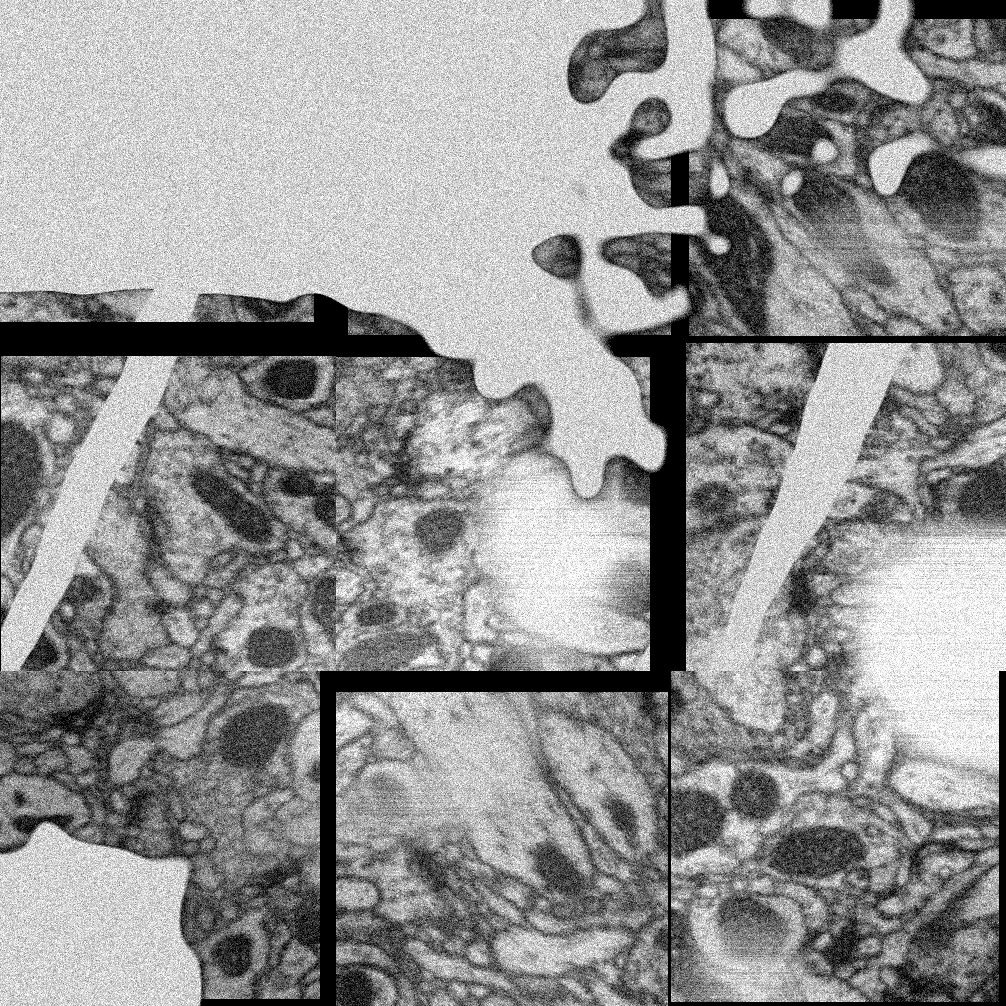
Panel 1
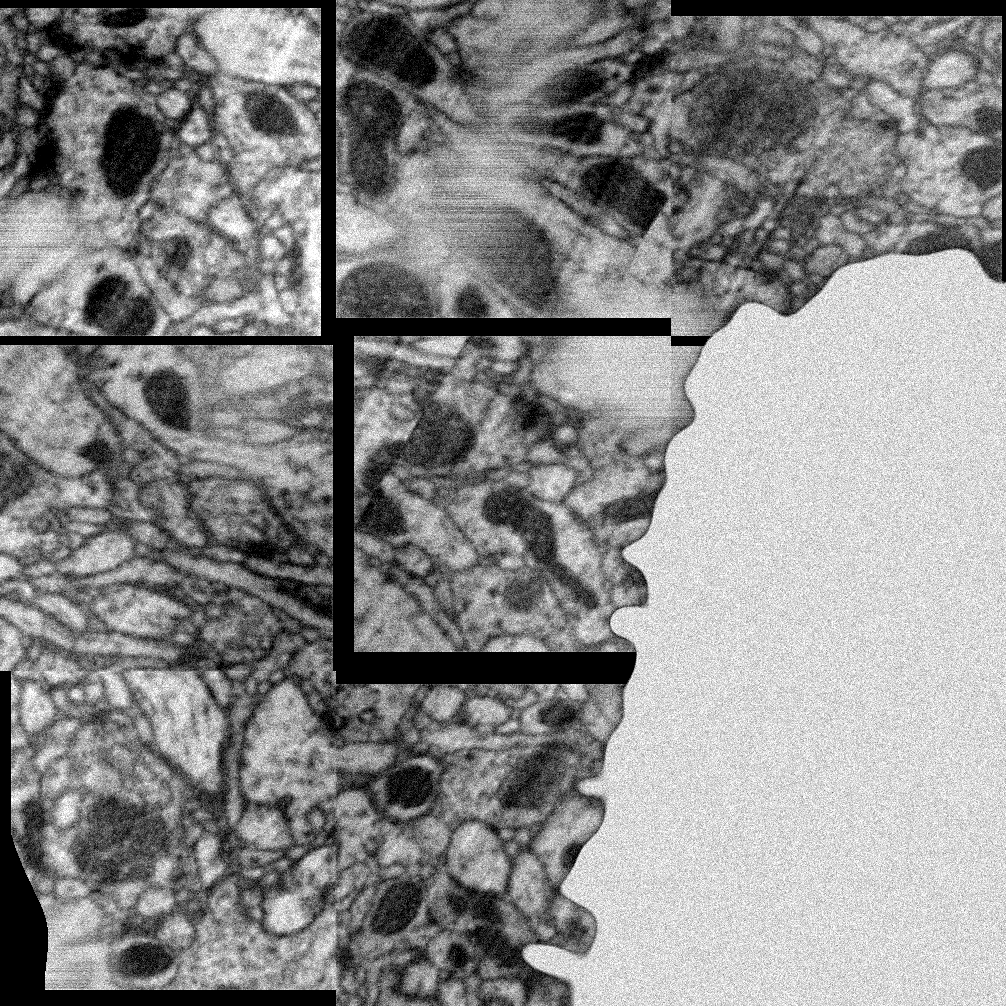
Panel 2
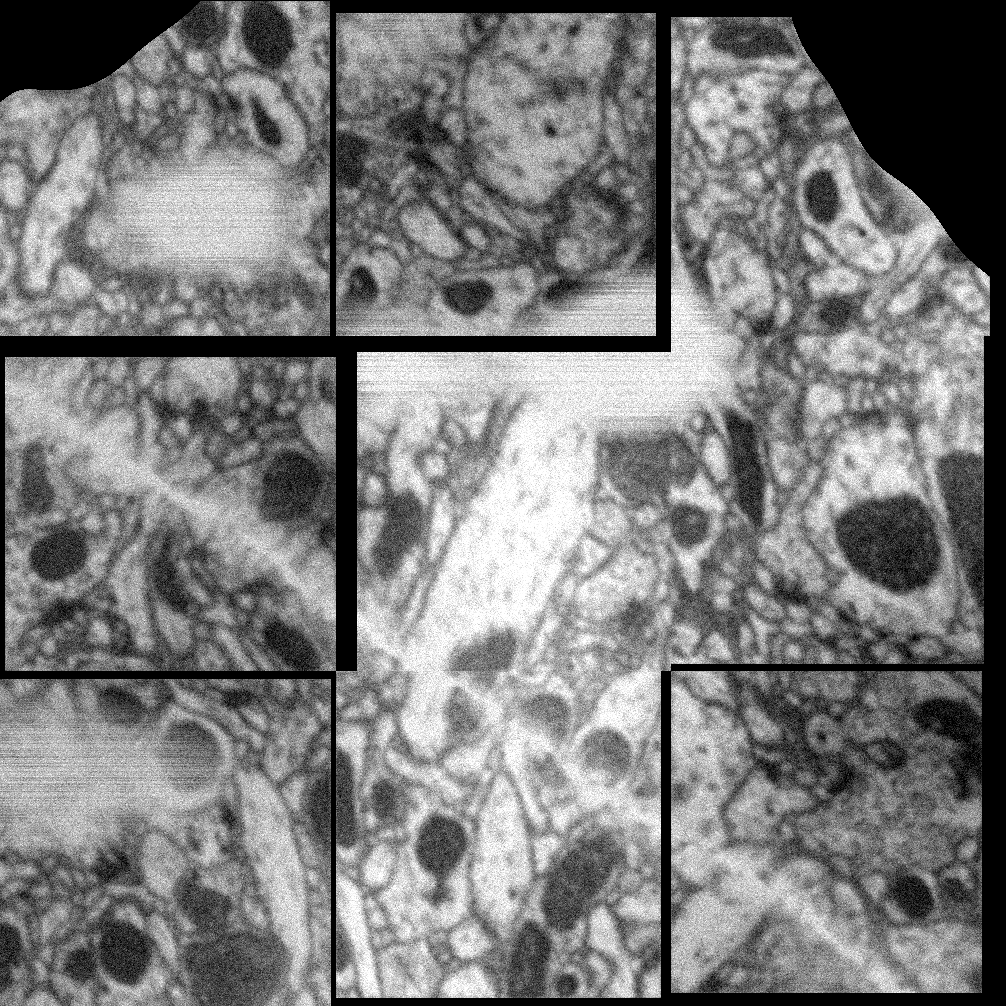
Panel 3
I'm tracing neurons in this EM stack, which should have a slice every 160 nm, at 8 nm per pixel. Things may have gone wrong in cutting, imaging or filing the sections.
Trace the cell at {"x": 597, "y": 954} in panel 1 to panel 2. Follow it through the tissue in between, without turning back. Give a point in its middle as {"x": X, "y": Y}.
{"x": 102, "y": 553}

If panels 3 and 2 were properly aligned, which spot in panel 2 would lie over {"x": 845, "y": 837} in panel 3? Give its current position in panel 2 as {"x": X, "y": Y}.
{"x": 221, "y": 909}

